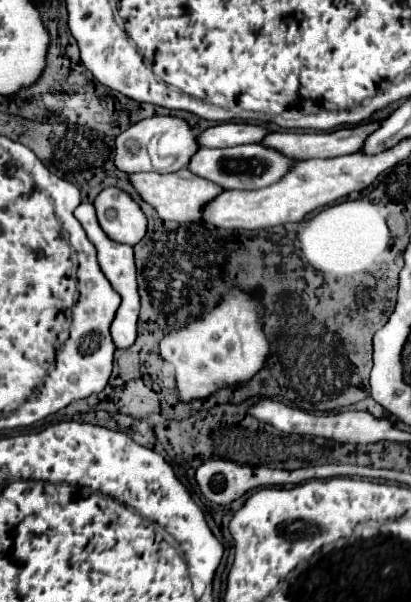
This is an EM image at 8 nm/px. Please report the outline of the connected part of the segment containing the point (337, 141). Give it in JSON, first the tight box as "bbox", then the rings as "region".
{"bbox":[260,123,378,161],"region":[[[366,123],[352,129],[338,129],[330,133],[288,133],[288,131],[274,131],[268,133],[260,145],[280,151],[282,155],[304,161],[304,159],[328,159],[340,157],[348,153],[356,153],[364,139],[378,129],[378,123]]]}

